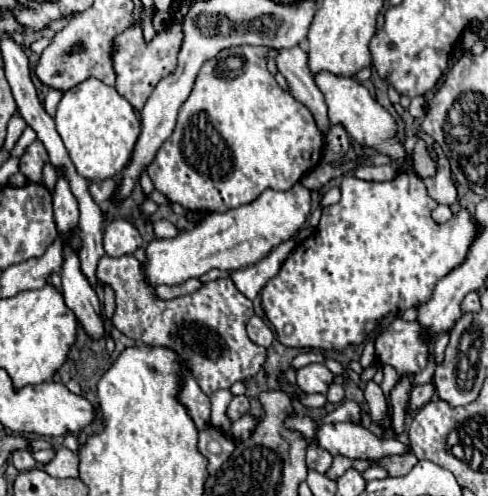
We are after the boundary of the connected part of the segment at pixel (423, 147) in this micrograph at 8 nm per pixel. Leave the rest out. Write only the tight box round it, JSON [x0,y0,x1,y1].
[413,144,437,178]

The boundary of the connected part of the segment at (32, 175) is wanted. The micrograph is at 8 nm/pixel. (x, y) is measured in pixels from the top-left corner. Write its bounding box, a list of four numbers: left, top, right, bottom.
[19,142,49,184]

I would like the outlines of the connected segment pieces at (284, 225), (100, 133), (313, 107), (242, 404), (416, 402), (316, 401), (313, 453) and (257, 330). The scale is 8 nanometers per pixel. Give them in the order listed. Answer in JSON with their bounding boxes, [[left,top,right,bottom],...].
[[143,182,311,286],[55,78,141,182],[275,46,329,132],[227,396,250,420],[411,382,435,410],[301,394,327,408],[307,440,333,474],[247,316,275,348]]

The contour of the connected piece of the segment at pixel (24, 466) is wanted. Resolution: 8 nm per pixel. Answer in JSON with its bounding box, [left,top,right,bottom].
[11,450,35,472]

